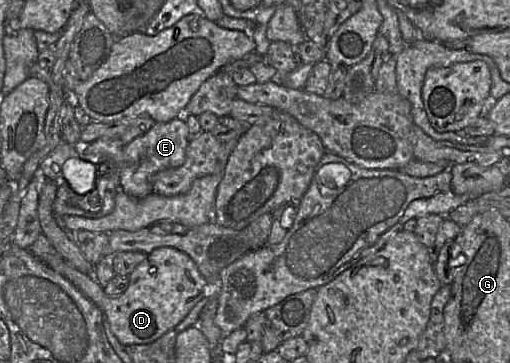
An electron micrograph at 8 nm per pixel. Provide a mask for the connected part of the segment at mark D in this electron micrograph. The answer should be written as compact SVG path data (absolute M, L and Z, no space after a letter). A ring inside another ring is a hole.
M159 247L150 252L128 276L128 288L119 296L108 296L92 274L81 273L60 254L47 256L44 263L70 281L102 310L110 324L111 332L124 345L149 344L175 328L205 296L205 286L208 284L193 259L185 252L173 247Z

